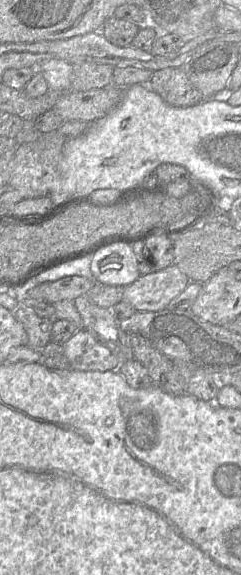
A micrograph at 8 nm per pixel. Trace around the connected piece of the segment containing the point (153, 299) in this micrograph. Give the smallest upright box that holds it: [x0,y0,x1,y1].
[123,264,190,311]

